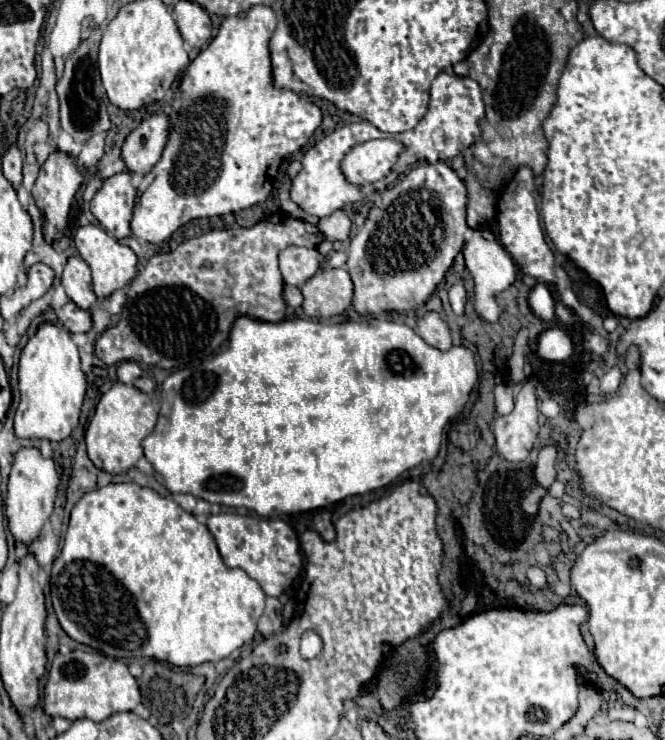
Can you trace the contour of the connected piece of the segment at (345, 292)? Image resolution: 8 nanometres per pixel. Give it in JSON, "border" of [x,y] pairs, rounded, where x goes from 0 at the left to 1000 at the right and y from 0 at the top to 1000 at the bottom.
{"border":[[[484,362],[454,389],[454,419],[466,430],[496,430],[529,416],[532,386],[517,362]]]}

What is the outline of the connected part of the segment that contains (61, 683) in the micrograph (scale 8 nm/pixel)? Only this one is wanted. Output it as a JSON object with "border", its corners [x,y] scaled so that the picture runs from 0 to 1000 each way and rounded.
{"border":[[[111,878],[108,884],[84,884],[72,919],[66,924],[66,962],[75,970],[135,970],[141,976],[159,973],[171,962],[198,962],[211,951],[211,932],[205,916],[192,908],[192,900],[180,892],[162,889],[150,881]]]}

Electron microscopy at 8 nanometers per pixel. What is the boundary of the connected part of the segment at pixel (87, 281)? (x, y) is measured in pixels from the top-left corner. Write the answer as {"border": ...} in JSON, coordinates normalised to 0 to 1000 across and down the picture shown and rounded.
{"border":[[[111,343],[102,349],[93,376],[90,376],[102,403],[114,408],[123,419],[135,419],[135,414],[147,405],[138,392],[138,373],[132,357],[123,351],[120,343]]]}

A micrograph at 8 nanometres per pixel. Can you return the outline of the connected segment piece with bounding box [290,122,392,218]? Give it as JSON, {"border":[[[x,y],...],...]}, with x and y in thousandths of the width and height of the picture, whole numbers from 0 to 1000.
{"border":[[[532,165],[532,168],[502,176],[499,181],[493,181],[490,186],[475,192],[454,214],[454,230],[439,243],[436,268],[463,289],[484,295],[484,292],[496,292],[502,284],[517,281],[520,276],[532,276],[532,273],[544,270],[547,265],[553,265],[556,259],[562,259],[568,254],[568,249],[556,249],[556,251],[523,249],[523,243],[514,232],[514,216],[535,195],[547,195],[547,192],[565,189],[565,186],[589,186],[589,181],[562,176],[562,170],[553,165]]]}

